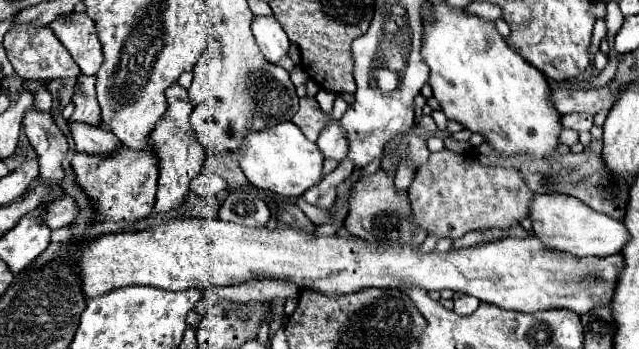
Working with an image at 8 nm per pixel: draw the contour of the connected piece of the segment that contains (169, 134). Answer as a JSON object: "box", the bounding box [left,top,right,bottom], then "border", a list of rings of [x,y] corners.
{"box":[151,83,203,215],"border":[[[175,83],[165,91],[165,95],[167,95],[169,109],[167,109],[163,121],[159,121],[157,129],[151,135],[151,149],[157,153],[155,157],[159,157],[157,197],[155,197],[155,207],[153,207],[151,215],[179,209],[185,203],[191,179],[201,173],[201,163],[203,163],[203,147],[199,145],[195,131],[189,125],[189,115],[193,111],[193,107],[189,103],[187,89],[183,89],[179,83]]]}

